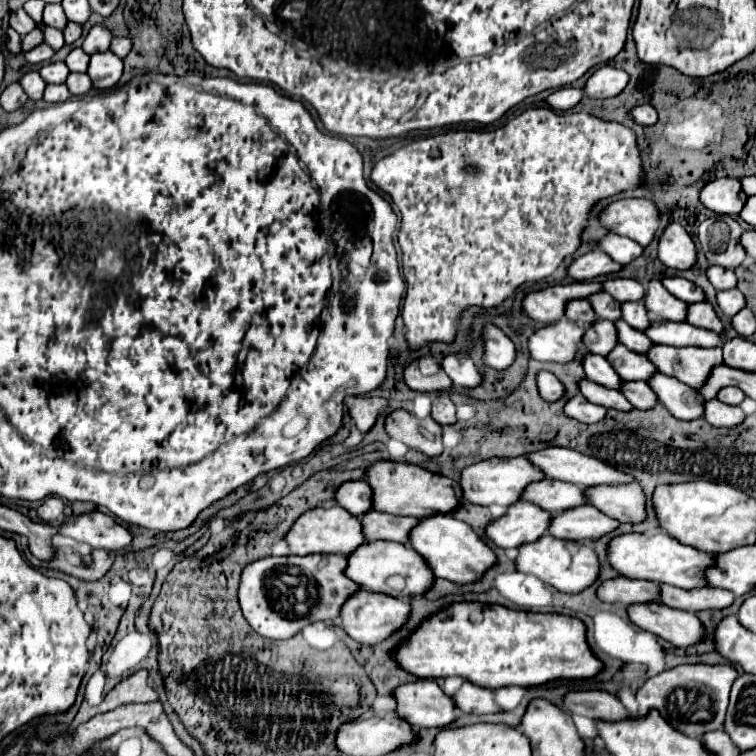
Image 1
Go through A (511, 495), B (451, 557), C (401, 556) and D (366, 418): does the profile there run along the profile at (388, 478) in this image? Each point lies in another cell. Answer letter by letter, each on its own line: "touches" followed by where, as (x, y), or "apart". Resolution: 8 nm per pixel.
A: touches (461, 490)
B: touches (437, 515)
C: apart
D: apart

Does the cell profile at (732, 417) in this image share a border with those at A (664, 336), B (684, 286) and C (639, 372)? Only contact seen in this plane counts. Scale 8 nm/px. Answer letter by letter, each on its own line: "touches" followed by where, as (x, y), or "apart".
A: apart
B: apart
C: apart

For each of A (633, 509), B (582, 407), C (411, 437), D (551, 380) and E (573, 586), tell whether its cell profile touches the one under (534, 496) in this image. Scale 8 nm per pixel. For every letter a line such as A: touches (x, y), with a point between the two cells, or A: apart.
A: touches (586, 496)
B: apart
C: apart
D: apart
E: apart

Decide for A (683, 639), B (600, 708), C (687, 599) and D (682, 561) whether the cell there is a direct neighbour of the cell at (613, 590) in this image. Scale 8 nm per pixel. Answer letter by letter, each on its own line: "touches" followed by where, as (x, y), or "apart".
A: touches (643, 603)
B: apart
C: touches (659, 593)
D: touches (640, 579)

